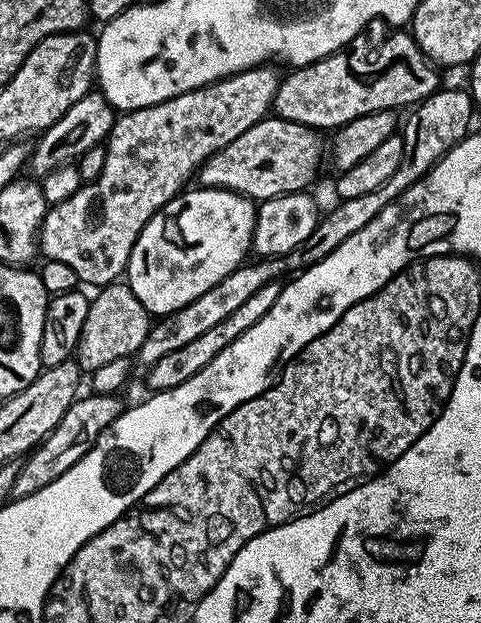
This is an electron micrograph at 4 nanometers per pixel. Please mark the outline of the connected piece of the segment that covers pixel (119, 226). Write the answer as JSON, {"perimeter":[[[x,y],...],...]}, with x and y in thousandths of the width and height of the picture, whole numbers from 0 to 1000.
{"perimeter":[[[557,103],[526,106],[522,112],[457,125],[451,132],[372,151],[343,164],[252,181],[220,223],[220,270],[212,270],[193,292],[173,294],[154,315],[102,329],[100,345],[83,361],[81,406],[98,419],[137,424],[154,433],[168,454],[185,453],[191,462],[243,451],[264,435],[279,385],[287,385],[308,355],[353,319],[376,310],[397,294],[391,292],[397,286],[401,291],[416,265],[439,247],[470,238],[478,225],[495,225],[511,205],[528,205],[528,199],[559,188],[586,124],[584,114],[565,111],[574,109]]]}

